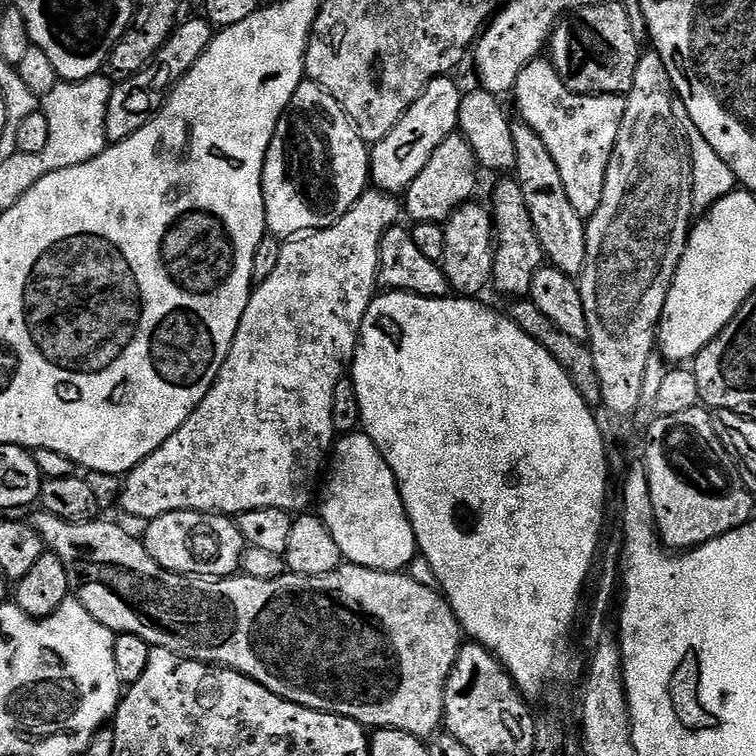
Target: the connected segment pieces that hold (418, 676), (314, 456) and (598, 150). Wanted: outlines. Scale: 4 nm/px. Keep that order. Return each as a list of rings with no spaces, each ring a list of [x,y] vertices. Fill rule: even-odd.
[[[43,510],[37,513],[34,527],[43,538],[47,551],[54,552],[61,560],[62,566],[65,567],[71,595],[78,602],[82,602],[82,606],[86,606],[86,610],[90,610],[90,614],[94,614],[94,618],[98,618],[98,622],[102,622],[102,626],[106,626],[113,634],[129,632],[145,640],[152,648],[165,648],[178,654],[183,660],[197,660],[203,664],[232,668],[235,672],[240,672],[262,686],[266,686],[266,690],[278,694],[283,700],[289,700],[303,708],[313,708],[319,712],[329,712],[335,716],[357,720],[368,730],[393,728],[421,738],[435,737],[441,731],[444,723],[446,684],[462,647],[462,629],[448,601],[431,583],[430,585],[423,584],[422,581],[415,580],[412,576],[404,576],[408,574],[403,571],[379,572],[373,568],[363,568],[347,562],[341,563],[340,567],[335,568],[333,572],[327,572],[321,576],[285,574],[273,580],[250,578],[243,574],[223,578],[183,576],[181,572],[171,572],[158,566],[158,562],[154,562],[154,558],[150,558],[150,554],[144,548],[143,539],[136,537],[135,540],[126,529],[119,528],[116,524],[107,524],[104,518],[79,524],[78,522],[66,522]]]
[[[365,190],[356,205],[338,222],[334,222],[328,228],[323,228],[320,231],[309,232],[299,238],[292,238],[281,243],[278,266],[275,267],[270,278],[253,287],[252,297],[248,299],[246,310],[242,314],[242,322],[238,322],[238,330],[234,334],[230,354],[226,358],[218,378],[210,386],[206,398],[202,398],[202,402],[189,414],[186,422],[182,422],[182,426],[178,426],[178,430],[163,446],[154,450],[154,454],[147,456],[137,468],[132,469],[123,477],[124,489],[120,492],[120,504],[130,515],[137,516],[141,522],[147,522],[171,512],[219,512],[221,516],[235,518],[241,512],[250,510],[273,508],[300,514],[311,509],[308,508],[311,504],[313,507],[314,497],[317,495],[318,485],[321,483],[322,473],[326,468],[326,461],[329,459],[334,441],[338,436],[334,422],[331,420],[335,386],[340,380],[345,379],[352,361],[356,359],[356,345],[360,343],[360,327],[366,318],[366,310],[370,306],[370,302],[378,292],[380,243],[386,230],[399,221],[396,220],[399,216],[402,216],[402,204],[395,195],[379,190]]]
[[[548,58],[532,60],[522,74],[518,74],[515,96],[519,119],[525,120],[530,130],[546,142],[546,150],[550,150],[558,166],[558,174],[562,174],[562,186],[566,190],[566,198],[570,198],[570,206],[574,206],[580,216],[592,217],[602,202],[607,166],[626,114],[625,97],[579,96],[564,85]]]

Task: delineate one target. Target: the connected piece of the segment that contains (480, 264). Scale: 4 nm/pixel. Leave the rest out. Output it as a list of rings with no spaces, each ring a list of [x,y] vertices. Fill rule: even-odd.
[[[477,202],[460,207],[459,214],[450,217],[443,225],[444,230],[444,273],[448,287],[457,297],[476,298],[484,287],[492,284],[492,271],[496,265],[496,246],[493,243],[494,229],[490,223],[490,212]]]

